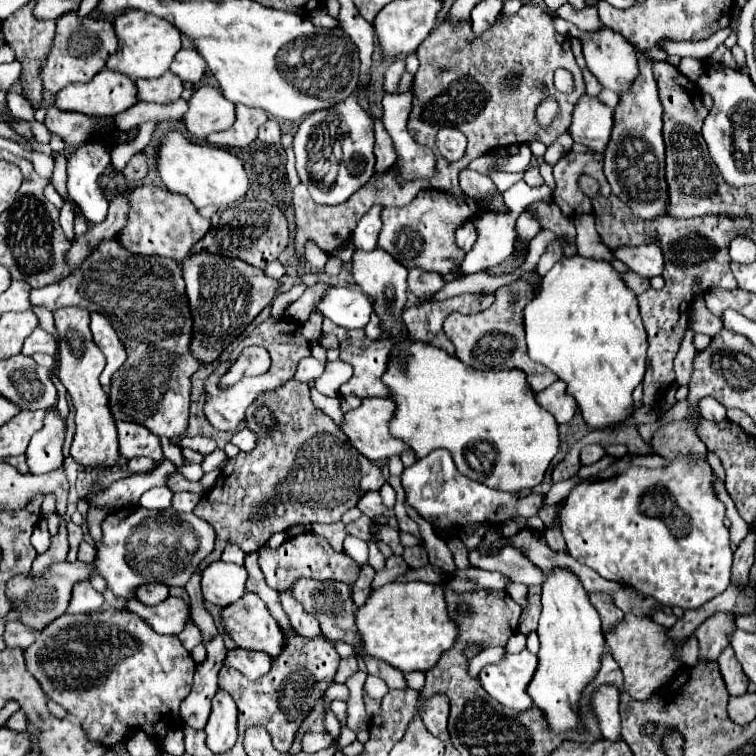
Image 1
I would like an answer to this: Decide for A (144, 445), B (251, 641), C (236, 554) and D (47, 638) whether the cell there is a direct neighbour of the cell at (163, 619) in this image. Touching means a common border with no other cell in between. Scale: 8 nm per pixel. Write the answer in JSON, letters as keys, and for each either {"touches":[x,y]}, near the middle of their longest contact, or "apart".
{"A":"apart","B":"apart","C":"apart","D":{"touches":[148,623]}}

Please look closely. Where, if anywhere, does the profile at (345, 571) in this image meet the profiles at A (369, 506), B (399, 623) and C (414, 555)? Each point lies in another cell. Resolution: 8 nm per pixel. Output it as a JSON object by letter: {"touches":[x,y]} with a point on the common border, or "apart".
{"A":"apart","B":"apart","C":"apart"}

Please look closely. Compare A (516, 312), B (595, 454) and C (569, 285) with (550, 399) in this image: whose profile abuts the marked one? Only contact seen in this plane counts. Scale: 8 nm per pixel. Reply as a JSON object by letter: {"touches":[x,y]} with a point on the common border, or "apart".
{"A":{"touches":[547,387]},"B":"apart","C":{"touches":[570,392]}}

